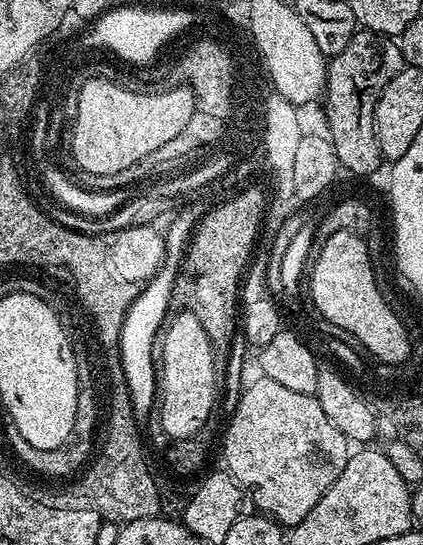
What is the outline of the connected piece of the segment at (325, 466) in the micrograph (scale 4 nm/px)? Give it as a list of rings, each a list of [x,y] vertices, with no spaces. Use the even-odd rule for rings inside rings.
[[[264,376],[258,377],[258,382],[253,382],[244,387],[240,401],[232,407],[233,419],[229,422],[229,431],[225,434],[225,463],[224,469],[235,481],[241,485],[241,489],[251,499],[260,513],[270,517],[274,522],[280,522],[282,527],[292,528],[297,526],[303,520],[303,516],[307,516],[307,512],[311,512],[311,508],[315,508],[315,504],[319,504],[319,496],[323,496],[323,492],[327,492],[327,488],[331,488],[331,484],[335,484],[335,480],[339,476],[339,472],[343,472],[343,468],[347,464],[351,453],[351,443],[345,437],[343,432],[339,432],[339,428],[335,428],[335,424],[331,424],[331,420],[327,420],[327,412],[323,412],[323,408],[317,403],[316,397],[312,394],[304,394],[303,392],[291,392],[291,388],[283,388],[283,384],[275,384],[275,380]]]

